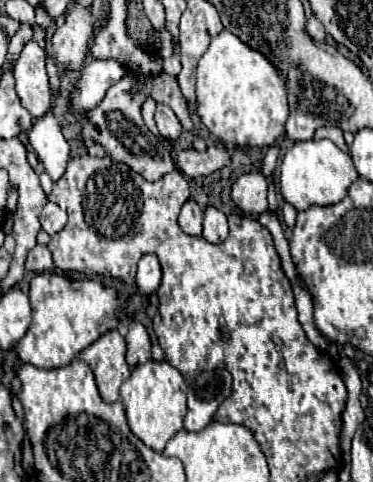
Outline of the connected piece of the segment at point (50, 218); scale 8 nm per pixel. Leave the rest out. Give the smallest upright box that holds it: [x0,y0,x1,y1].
[41,201,67,235]

